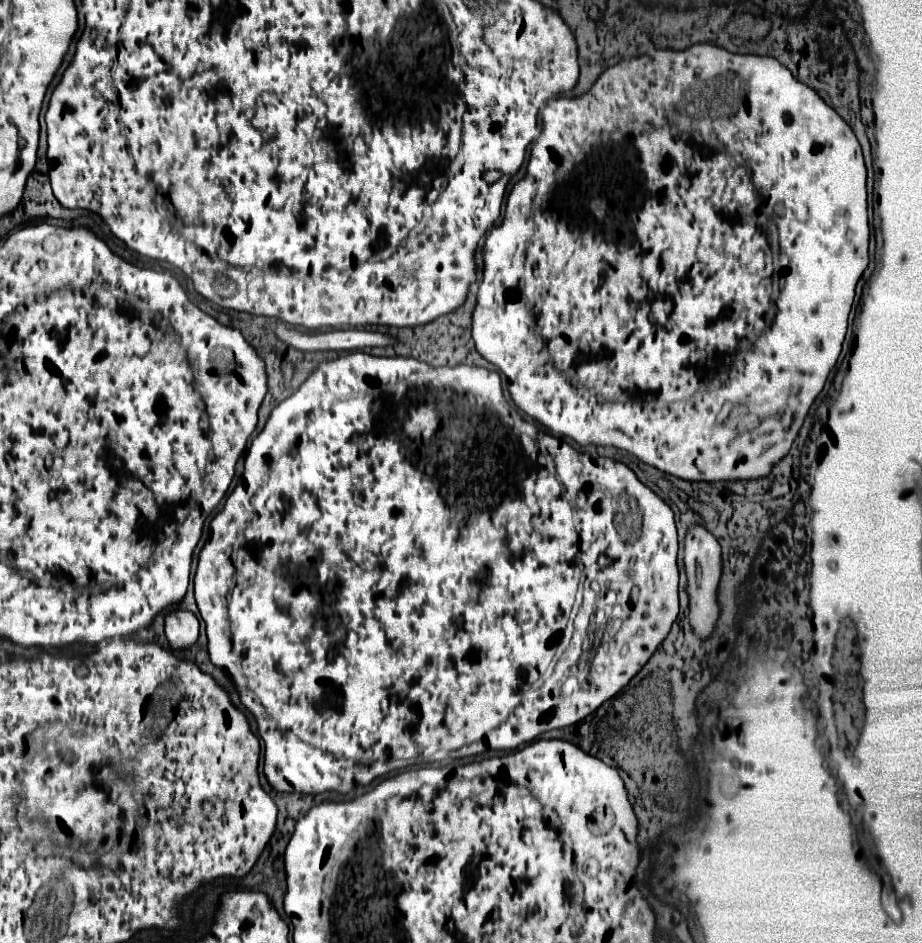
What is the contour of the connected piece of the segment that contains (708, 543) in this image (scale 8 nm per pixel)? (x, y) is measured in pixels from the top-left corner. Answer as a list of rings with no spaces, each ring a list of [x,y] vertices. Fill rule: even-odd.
[[[695,524],[689,528],[685,536],[685,570],[687,570],[687,592],[689,592],[689,618],[695,634],[699,638],[707,638],[713,632],[713,626],[719,618],[719,606],[717,606],[717,586],[721,578],[721,548],[715,536],[705,530],[703,526]]]

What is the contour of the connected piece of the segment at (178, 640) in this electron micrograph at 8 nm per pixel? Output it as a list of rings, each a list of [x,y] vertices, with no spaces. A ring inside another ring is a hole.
[[[175,610],[165,618],[165,634],[173,650],[187,650],[199,638],[199,620],[189,610]]]

